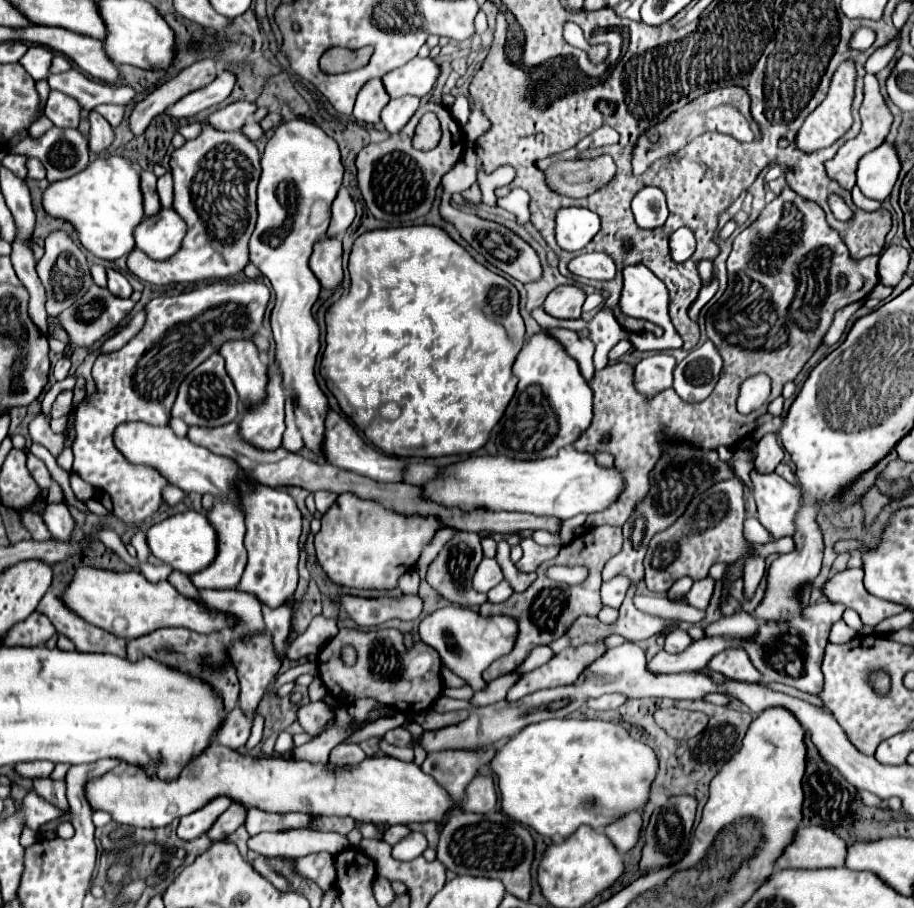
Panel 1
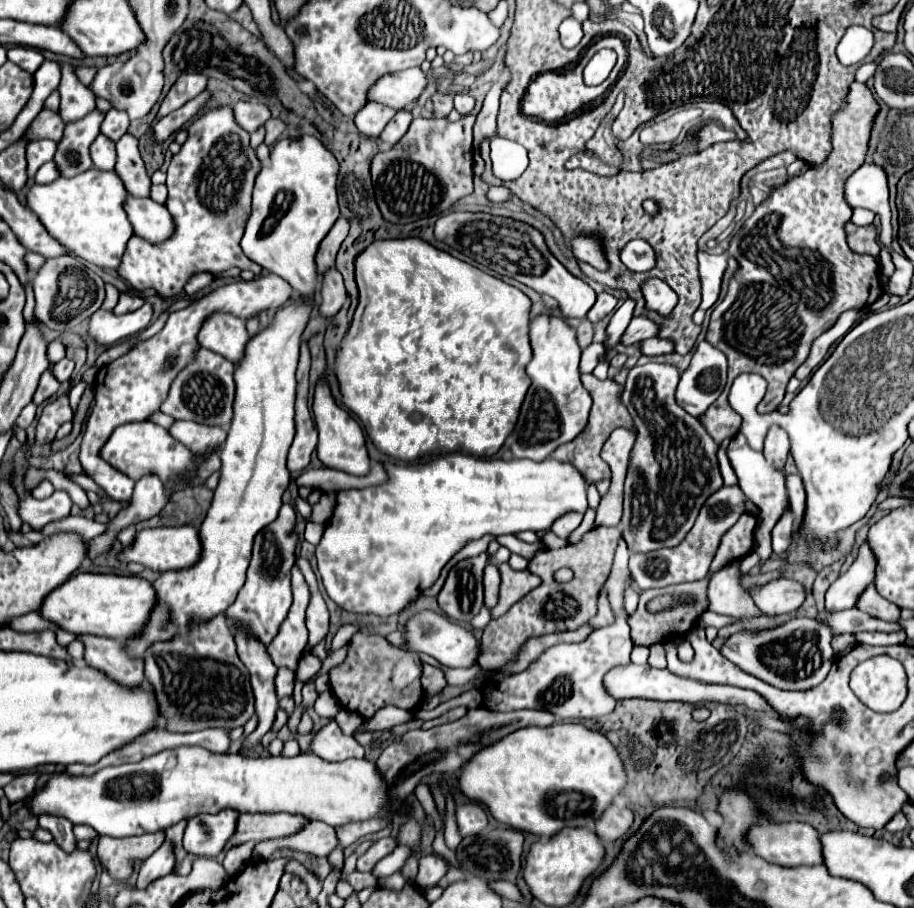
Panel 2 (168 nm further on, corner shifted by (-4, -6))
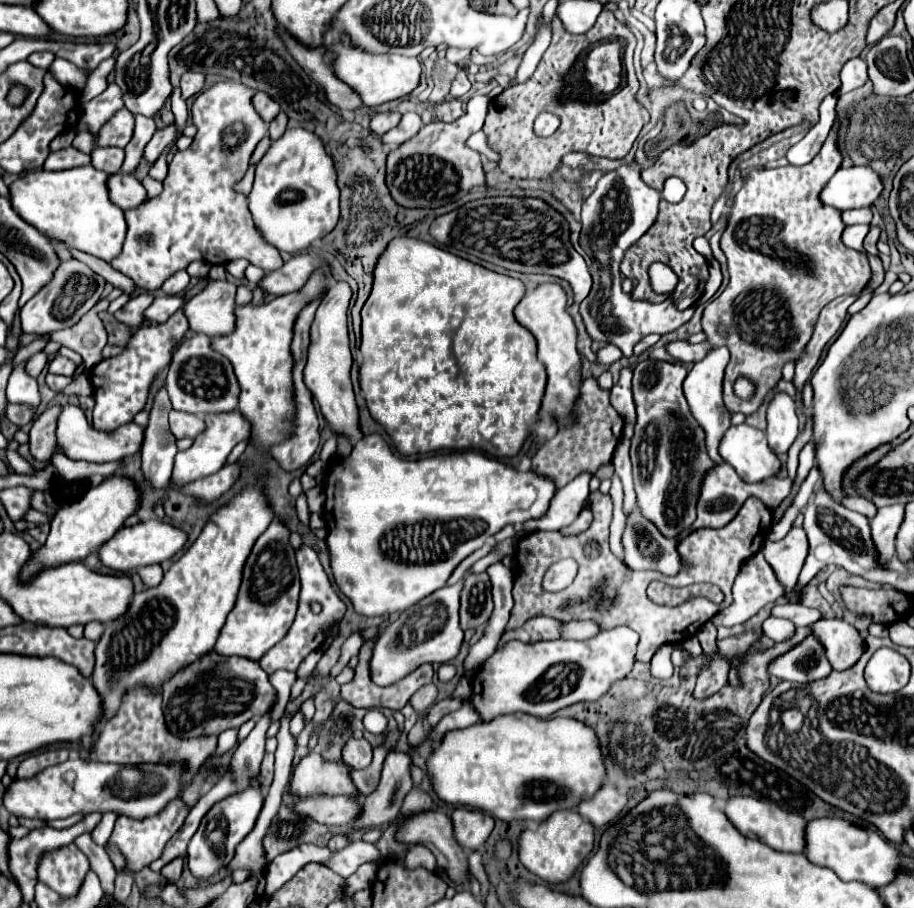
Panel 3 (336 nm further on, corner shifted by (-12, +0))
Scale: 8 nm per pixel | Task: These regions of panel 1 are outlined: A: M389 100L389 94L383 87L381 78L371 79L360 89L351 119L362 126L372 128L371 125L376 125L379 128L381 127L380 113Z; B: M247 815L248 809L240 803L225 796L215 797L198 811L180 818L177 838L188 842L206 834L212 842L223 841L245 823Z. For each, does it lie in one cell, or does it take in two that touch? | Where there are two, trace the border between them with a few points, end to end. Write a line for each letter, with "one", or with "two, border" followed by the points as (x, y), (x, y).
A: one
B: two, border (232, 802), (214, 821), (206, 831), (206, 834)

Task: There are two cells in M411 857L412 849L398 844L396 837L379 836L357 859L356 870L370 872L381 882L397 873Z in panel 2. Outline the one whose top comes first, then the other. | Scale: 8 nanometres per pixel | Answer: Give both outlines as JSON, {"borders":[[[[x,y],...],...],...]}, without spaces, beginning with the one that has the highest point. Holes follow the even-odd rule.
{"borders":[[[[377,837],[375,842],[372,842],[362,855],[357,859],[357,869],[359,872],[371,872],[373,866],[378,863],[383,857],[389,856],[397,847],[396,837]]],[[[397,844],[395,850],[389,854],[389,856],[383,857],[373,866],[370,873],[379,880],[383,881],[384,878],[388,878],[390,875],[397,873],[406,861],[412,857],[412,849],[407,845]]]]}

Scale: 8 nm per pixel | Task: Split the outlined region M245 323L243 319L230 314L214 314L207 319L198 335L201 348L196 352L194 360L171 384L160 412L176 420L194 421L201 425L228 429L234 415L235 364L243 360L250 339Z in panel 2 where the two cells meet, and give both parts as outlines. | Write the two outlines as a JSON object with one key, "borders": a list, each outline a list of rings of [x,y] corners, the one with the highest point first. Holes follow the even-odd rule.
{"borders":[[[[214,314],[199,332],[199,345],[222,355],[233,364],[239,363],[244,358],[250,339],[245,323],[230,314]]],[[[200,348],[194,360],[181,371],[171,384],[160,412],[176,420],[194,421],[201,425],[228,429],[233,420],[236,385],[235,364],[209,349]]]]}

